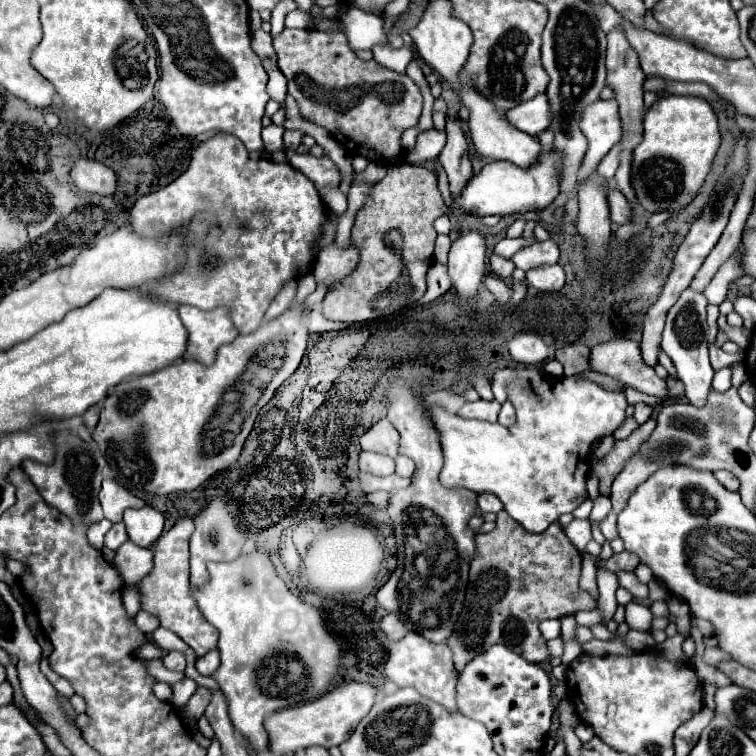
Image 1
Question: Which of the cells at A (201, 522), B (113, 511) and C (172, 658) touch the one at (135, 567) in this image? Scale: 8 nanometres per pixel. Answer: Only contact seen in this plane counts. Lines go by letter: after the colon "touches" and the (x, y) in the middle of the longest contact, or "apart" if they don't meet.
A: apart
B: apart
C: apart

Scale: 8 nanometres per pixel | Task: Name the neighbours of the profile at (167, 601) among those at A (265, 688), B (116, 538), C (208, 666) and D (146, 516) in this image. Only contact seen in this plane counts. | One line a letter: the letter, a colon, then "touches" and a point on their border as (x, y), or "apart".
A: touches (205, 617)
B: apart
C: touches (206, 651)
D: touches (157, 539)

